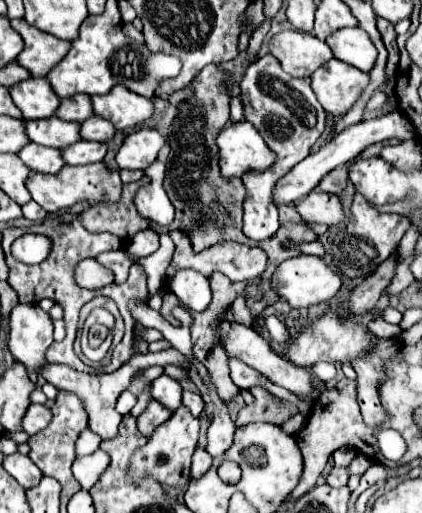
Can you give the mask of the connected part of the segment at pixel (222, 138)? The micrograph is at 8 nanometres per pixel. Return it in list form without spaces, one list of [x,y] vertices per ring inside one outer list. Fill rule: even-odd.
[[[246,120],[226,124],[216,136],[216,146],[224,178],[240,178],[248,170],[266,170],[274,162],[274,152],[268,150],[258,130]]]

